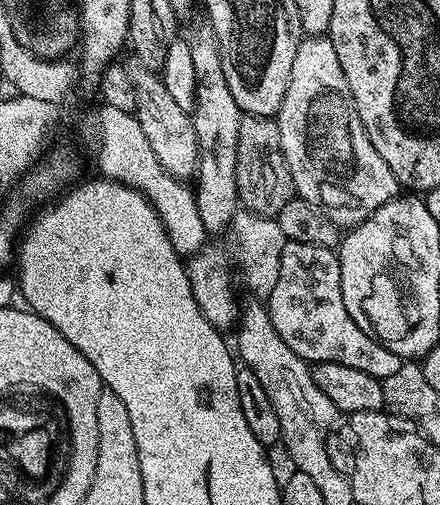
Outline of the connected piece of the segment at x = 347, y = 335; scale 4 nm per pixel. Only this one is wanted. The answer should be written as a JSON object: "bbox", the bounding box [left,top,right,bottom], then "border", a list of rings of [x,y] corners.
{"bbox":[267,240,402,380],"border":[[[286,240],[283,256],[279,262],[279,282],[275,282],[275,290],[267,294],[267,307],[271,314],[271,322],[275,322],[275,330],[279,330],[279,338],[299,354],[310,365],[319,362],[339,362],[339,366],[355,366],[355,370],[364,370],[376,380],[391,378],[395,370],[399,370],[402,359],[391,350],[367,335],[347,314],[347,306],[343,306],[343,290],[341,289],[341,264],[337,261],[337,252],[323,246],[307,246],[307,242]]]}

